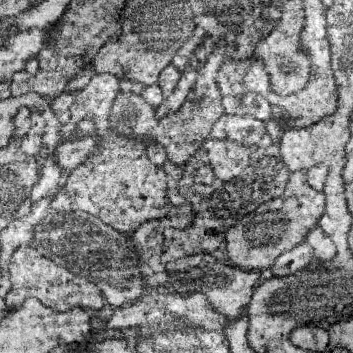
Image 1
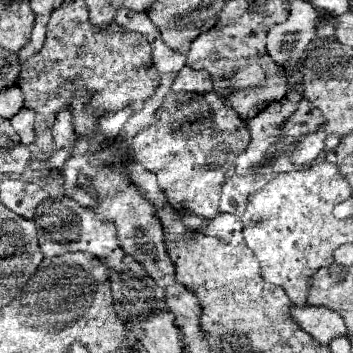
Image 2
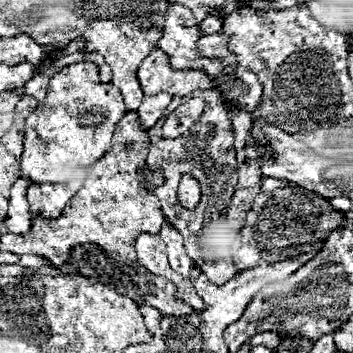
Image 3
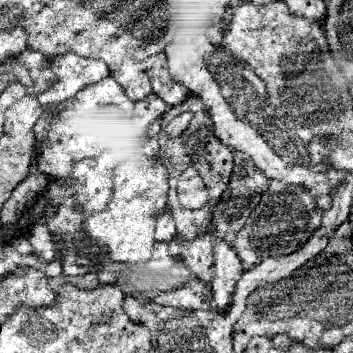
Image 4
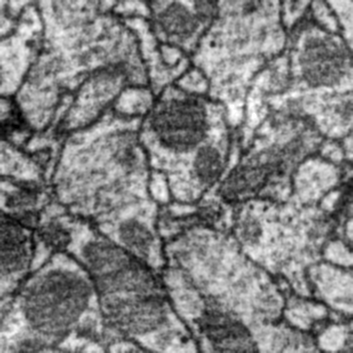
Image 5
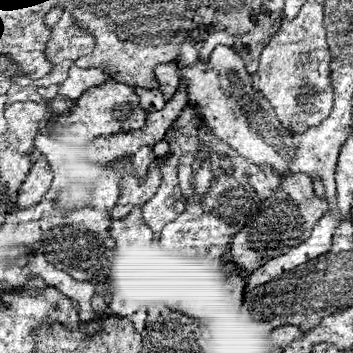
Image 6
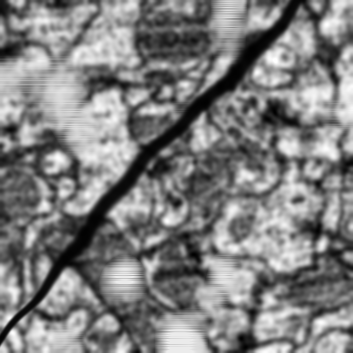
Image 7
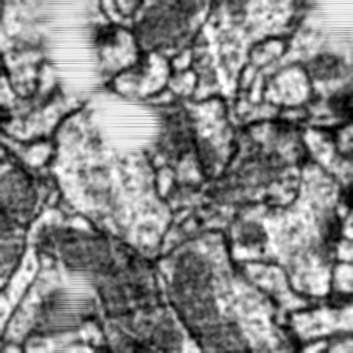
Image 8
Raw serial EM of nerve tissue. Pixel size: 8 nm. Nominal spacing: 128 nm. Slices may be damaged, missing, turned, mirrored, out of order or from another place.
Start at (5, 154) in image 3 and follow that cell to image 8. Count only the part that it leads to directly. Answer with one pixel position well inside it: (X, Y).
(14, 192)

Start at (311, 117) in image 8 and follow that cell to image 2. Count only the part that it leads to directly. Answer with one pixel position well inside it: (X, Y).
(342, 82)

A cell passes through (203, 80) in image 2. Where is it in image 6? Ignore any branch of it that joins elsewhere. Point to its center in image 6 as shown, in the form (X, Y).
(166, 74)

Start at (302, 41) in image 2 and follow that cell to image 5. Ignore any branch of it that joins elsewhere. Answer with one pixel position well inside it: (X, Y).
(296, 4)

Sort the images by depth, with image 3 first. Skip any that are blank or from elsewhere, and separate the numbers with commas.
3, 4, 6, 1, 7, 8, 5, 2

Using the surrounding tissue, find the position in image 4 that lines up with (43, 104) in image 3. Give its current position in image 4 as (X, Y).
(42, 104)

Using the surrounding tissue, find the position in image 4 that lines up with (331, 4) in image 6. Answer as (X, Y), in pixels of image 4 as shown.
(332, 10)

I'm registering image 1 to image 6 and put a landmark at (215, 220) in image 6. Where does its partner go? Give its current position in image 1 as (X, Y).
(212, 221)

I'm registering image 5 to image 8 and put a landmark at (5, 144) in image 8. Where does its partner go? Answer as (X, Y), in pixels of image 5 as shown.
(7, 158)

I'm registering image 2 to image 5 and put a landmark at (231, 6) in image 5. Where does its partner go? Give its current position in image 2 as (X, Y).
(230, 5)

